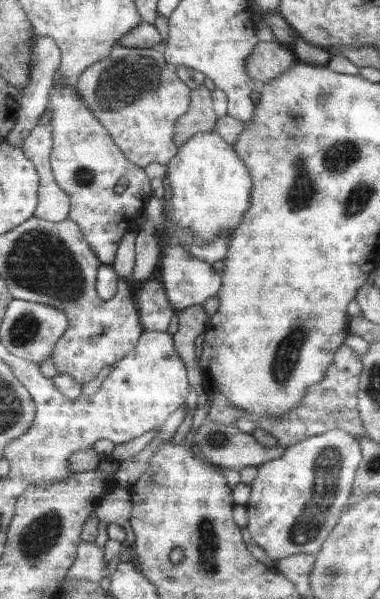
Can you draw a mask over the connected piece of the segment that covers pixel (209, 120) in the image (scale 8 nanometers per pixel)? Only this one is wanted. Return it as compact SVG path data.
M205 85L191 90L189 108L181 115L179 121L174 123L176 135L173 136L173 142L177 144L177 149L196 133L214 130L216 116L211 91Z

